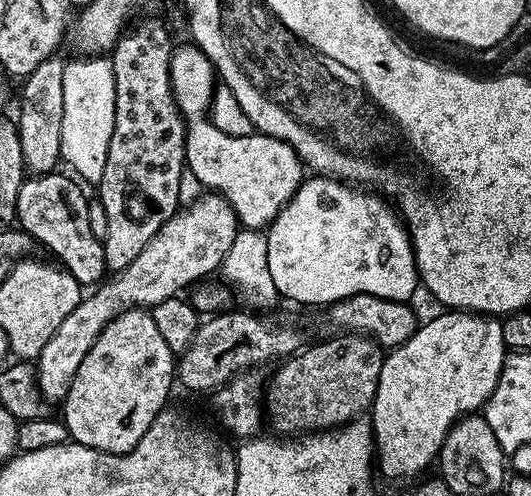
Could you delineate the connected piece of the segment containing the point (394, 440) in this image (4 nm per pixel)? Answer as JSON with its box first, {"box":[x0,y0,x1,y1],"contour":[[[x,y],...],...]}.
{"box":[370,309,506,479],"contour":[[[450,309],[440,314],[442,315],[436,316],[426,324],[423,322],[403,345],[393,348],[385,356],[381,376],[378,377],[377,393],[370,408],[370,422],[372,424],[374,451],[378,456],[378,471],[379,474],[381,471],[388,479],[412,479],[415,475],[422,474],[431,463],[433,466],[437,462],[440,450],[444,444],[444,439],[448,436],[449,429],[461,417],[479,412],[483,408],[484,404],[488,402],[489,397],[494,393],[494,389],[498,385],[498,377],[502,373],[506,348],[504,338],[502,337],[502,321],[499,318],[483,316],[477,312],[457,311],[455,309]]]}

